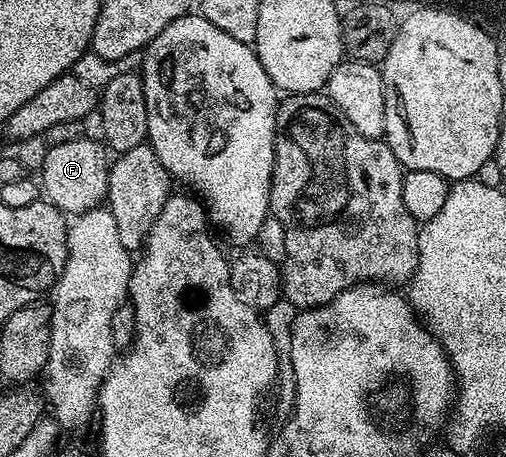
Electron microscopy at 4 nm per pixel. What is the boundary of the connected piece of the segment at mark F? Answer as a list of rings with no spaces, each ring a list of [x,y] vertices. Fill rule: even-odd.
[[[88,137],[63,141],[63,145],[50,147],[47,161],[43,161],[39,182],[44,198],[56,205],[66,216],[83,215],[85,211],[100,208],[106,202],[111,163],[108,158],[105,160],[106,148],[98,140],[97,143]]]

